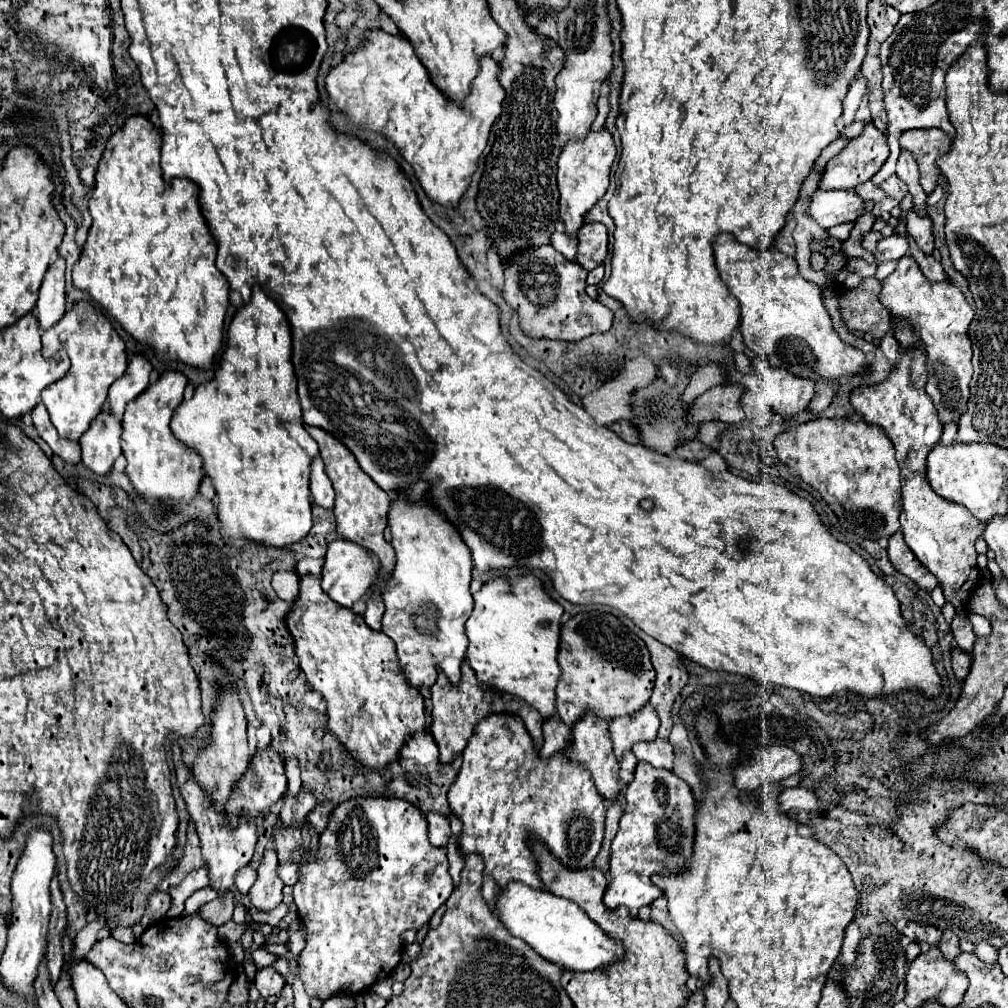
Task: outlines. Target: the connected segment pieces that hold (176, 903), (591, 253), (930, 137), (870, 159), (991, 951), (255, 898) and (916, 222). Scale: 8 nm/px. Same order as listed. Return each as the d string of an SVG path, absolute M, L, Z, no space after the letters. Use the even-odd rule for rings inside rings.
M203 866L203 868L195 870L195 872L191 872L177 888L171 888L169 894L171 894L171 898L173 898L173 904L171 904L169 912L167 912L167 918L179 918L181 912L183 912L183 902L185 902L195 890L207 886L207 882L209 882L209 878L207 878L207 868Z
M587 222L579 230L579 252L577 262L585 270L597 268L607 256L607 228L597 222Z
M921 128L921 130L907 130L899 138L901 148L909 150L919 166L921 186L925 194L931 194L937 186L937 158L945 156L951 150L951 138L937 128Z
M867 124L863 134L853 138L835 158L831 158L825 166L823 178L819 182L819 190L848 190L854 189L859 184L871 180L879 168L883 166L883 162L889 156L889 148L887 148L887 136L883 132L879 132L873 124Z
M981 942L981 944L977 944L975 948L977 948L977 950L975 950L977 958L981 958L981 960L987 962L987 964L997 964L997 948L993 948L993 946L987 944L987 942Z
M267 848L265 850L265 856L261 860L261 866L257 870L259 878L257 882L253 884L251 892L249 892L249 898L251 898L251 904L257 908L257 910L263 910L263 912L271 912L277 908L277 904L281 904L281 890L283 890L283 882L277 874L277 866L279 866L279 860L277 860L277 854L275 850Z
M909 212L905 218L909 236L913 238L913 242L921 248L923 254L931 254L933 252L933 228L931 228L931 220L925 216L919 216L915 212Z

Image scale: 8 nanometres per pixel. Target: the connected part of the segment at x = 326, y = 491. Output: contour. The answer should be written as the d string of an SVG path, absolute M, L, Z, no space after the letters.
M319 456L313 458L313 466L311 466L311 496L317 506L327 510L333 508L335 490L333 484L329 482L329 476L323 470L323 460Z

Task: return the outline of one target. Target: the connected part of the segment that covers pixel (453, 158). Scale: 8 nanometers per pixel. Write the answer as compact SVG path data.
M373 30L367 34L367 44L361 46L357 52L349 54L339 66L335 66L325 82L329 100L339 112L347 116L349 122L389 138L397 146L401 156L413 166L425 194L445 208L455 208L471 184L471 176L475 174L477 162L489 142L491 126L501 114L501 102L505 92L497 80L497 70L499 66L491 58L483 58L481 70L473 80L479 82L479 94L471 94L463 106L457 106L431 84L425 66L415 56L415 50L411 42L407 42L407 38L391 36L383 30Z

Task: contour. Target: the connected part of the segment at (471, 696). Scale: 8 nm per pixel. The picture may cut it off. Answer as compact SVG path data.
M463 662L463 666L461 666L459 684L447 682L447 676L439 670L439 678L431 688L431 700L433 700L433 726L431 726L431 732L433 732L435 742L439 746L439 752L441 752L441 764L453 762L453 758L463 752L465 742L471 738L475 726L483 718L487 718L491 714L503 714L507 710L513 710L509 706L507 698L511 698L511 696L507 696L505 692L499 692L495 688L483 686L475 678L475 672L469 668L467 662Z

